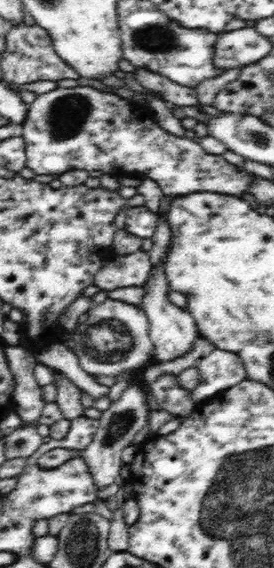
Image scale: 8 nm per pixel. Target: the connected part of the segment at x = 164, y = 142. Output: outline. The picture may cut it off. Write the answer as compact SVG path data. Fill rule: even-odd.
M77 86L73 88L57 87L57 89L42 93L41 95L38 95L32 103L28 104L27 115L25 116L25 121L21 125L21 137L23 137L23 140L26 143L26 167L31 169L31 171L37 175L61 176L63 173L72 170L84 170L87 172L102 171L103 174L110 174L115 177L131 176L133 173L136 173L136 175L139 175L142 179L148 178L155 181L164 195L171 195L173 197L201 192L223 193L231 196L239 196L249 192L251 185L253 185L253 181L255 181L255 176L253 176L253 174L249 174L245 169L237 170L234 165L231 165L231 163L228 163L228 161L223 158L223 155L209 155L209 153L206 153L202 149L200 141L197 139L191 140L170 134L167 130L163 130L162 127L157 124L157 121L154 121L149 115L150 110L148 106L132 104L128 102L125 97L121 97L117 93L107 93L90 86Z

